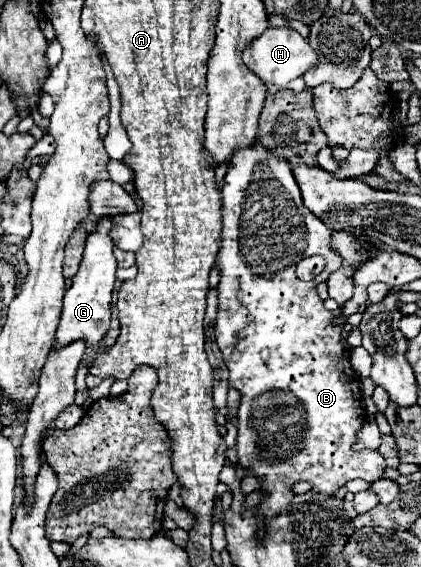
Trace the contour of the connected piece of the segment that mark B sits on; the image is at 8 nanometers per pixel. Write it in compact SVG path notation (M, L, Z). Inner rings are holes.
M255 143L253 147L249 149L237 149L237 153L233 155L231 163L229 163L229 171L225 175L225 181L223 181L223 199L221 199L221 247L219 247L219 253L217 253L217 259L215 259L215 269L219 269L219 285L217 285L217 299L219 299L219 305L217 305L217 319L215 319L215 337L217 337L217 345L223 353L223 361L229 369L229 385L231 387L237 387L239 393L241 393L241 407L239 407L239 421L237 421L237 429L239 429L239 435L237 435L237 459L239 459L239 467L245 469L245 473L253 473L261 487L259 491L265 493L265 499L257 505L255 509L255 515L257 515L257 537L263 539L263 533L265 533L265 525L269 519L281 515L285 511L285 507L293 501L295 493L293 493L293 485L299 483L299 481L305 481L305 483L311 483L311 491L315 493L325 493L325 495L335 495L347 481L351 479L365 479L365 481L375 481L383 475L383 469L385 469L385 459L379 451L371 451L371 449L363 449L363 451L353 451L353 443L357 439L357 433L359 429L363 427L363 421L365 421L365 409L361 405L361 381L359 377L355 375L355 371L351 369L351 363L349 363L349 355L351 355L351 347L349 343L345 341L345 337L341 335L341 327L335 327L331 325L333 317L339 317L341 313L339 311L327 311L323 307L323 301L319 299L317 295L317 281L319 277L329 277L335 269L339 269L343 265L341 257L337 257L337 253L333 253L333 247L331 247L331 229L325 227L325 223L317 217L313 217L313 213L309 213L309 209L305 209L303 201L301 201L301 193L299 193L299 185L289 169L289 165L285 161L281 161L279 157L271 155L263 145ZM311 255L321 255L325 259L325 269L321 271L319 277L315 277L313 281L301 281L297 275L295 275L295 267L297 267L297 261L305 259L305 257L311 257Z

